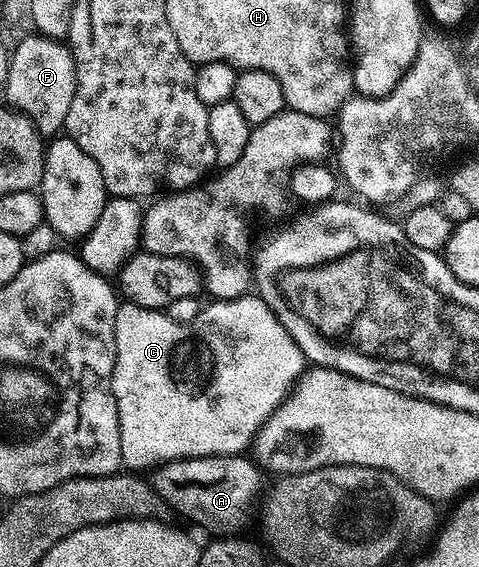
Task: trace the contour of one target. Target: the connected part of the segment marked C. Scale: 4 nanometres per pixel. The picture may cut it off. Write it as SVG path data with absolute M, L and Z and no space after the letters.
M243 296L240 298L227 298L214 300L203 305L196 320L191 322L173 322L161 310L149 310L128 301L123 301L116 312L116 364L112 372L112 392L118 409L120 420L120 452L122 453L122 466L130 472L153 471L164 462L173 462L176 458L207 458L217 454L237 454L251 449L252 443L257 438L260 428L287 395L294 389L298 380L307 369L306 357L300 352L296 340L288 336L284 324L264 304L264 300L257 296Z

